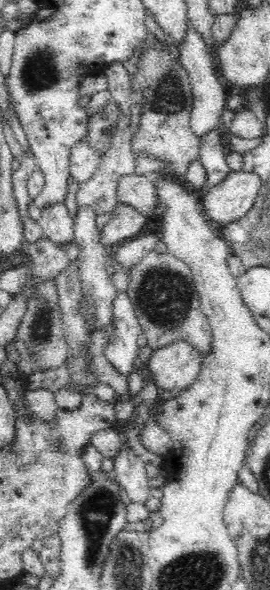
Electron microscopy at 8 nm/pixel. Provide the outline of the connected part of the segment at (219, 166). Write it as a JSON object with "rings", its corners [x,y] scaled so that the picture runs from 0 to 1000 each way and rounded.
{"rings":[[[811,215],[741,232],[733,271],[767,292],[763,317],[770,319],[819,310],[859,290],[833,271],[848,253],[844,244],[819,239],[819,222],[826,219]]]}

